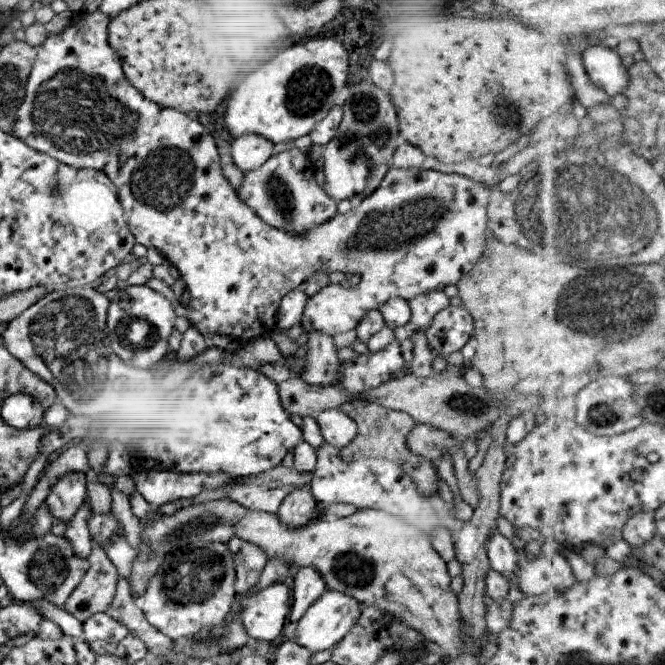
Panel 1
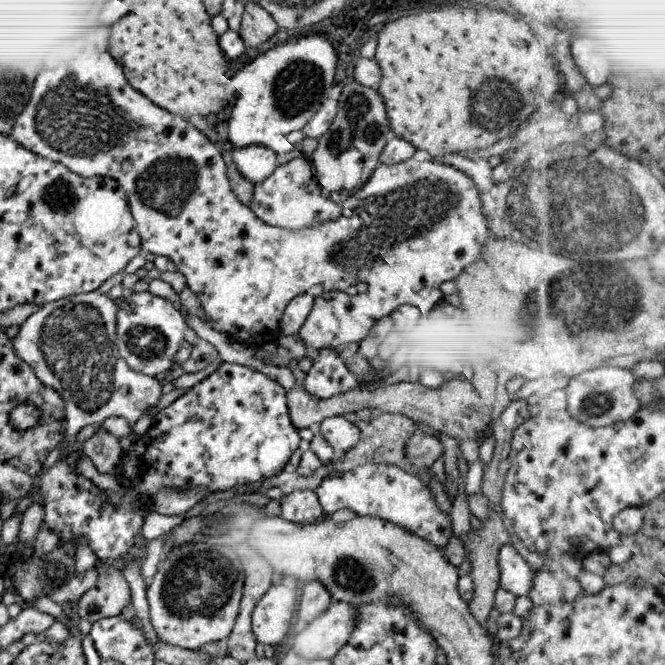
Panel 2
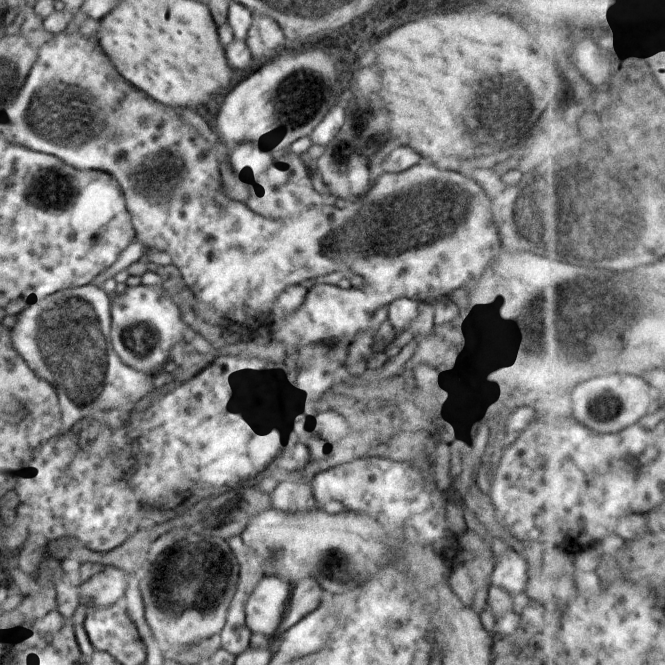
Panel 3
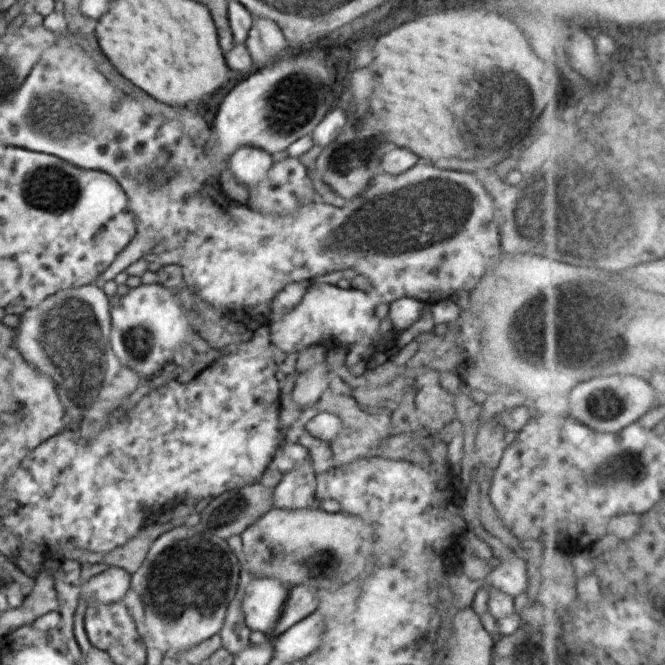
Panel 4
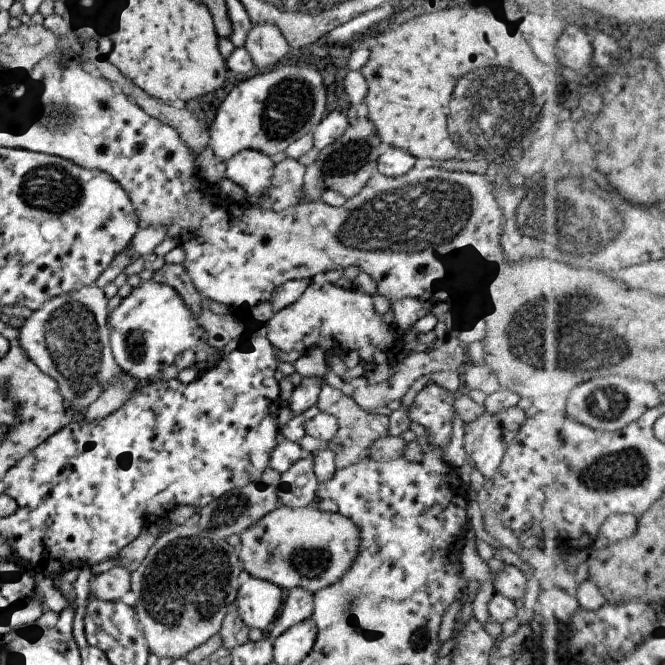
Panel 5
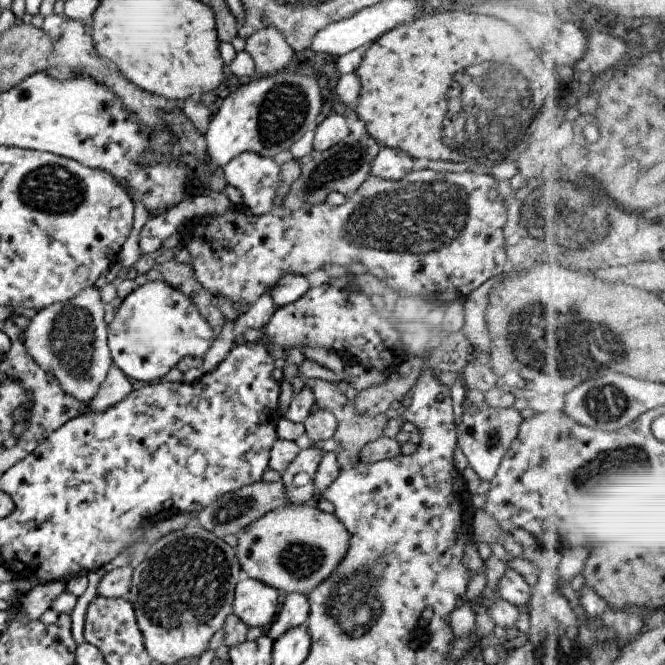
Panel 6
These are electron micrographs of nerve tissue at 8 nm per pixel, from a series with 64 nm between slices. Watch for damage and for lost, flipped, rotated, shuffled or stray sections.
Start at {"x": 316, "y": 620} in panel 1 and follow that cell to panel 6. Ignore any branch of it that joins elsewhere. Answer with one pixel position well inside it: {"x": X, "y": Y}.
{"x": 289, "y": 650}

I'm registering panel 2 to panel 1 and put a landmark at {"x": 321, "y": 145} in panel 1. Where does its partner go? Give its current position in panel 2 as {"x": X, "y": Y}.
{"x": 314, "y": 138}

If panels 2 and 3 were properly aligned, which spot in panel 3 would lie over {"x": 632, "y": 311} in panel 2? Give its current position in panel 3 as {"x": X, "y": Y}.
{"x": 639, "y": 318}

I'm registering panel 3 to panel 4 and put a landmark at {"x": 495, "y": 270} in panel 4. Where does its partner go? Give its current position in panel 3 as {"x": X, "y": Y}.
{"x": 495, "y": 270}

